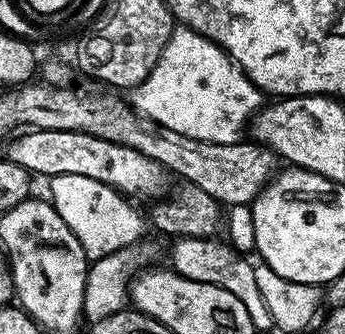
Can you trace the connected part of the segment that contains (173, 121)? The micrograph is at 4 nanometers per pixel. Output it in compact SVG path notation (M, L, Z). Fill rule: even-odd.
M182 25L176 26L169 37L153 73L130 95L131 106L147 119L185 133L185 137L214 143L240 142L256 111L265 103L264 92L223 48Z

